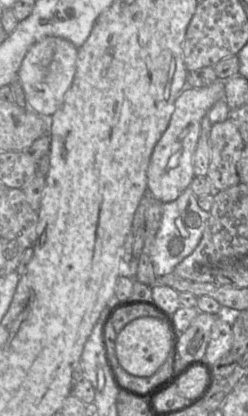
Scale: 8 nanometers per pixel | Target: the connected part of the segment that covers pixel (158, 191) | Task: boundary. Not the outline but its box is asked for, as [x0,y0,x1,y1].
[147,80,225,204]

